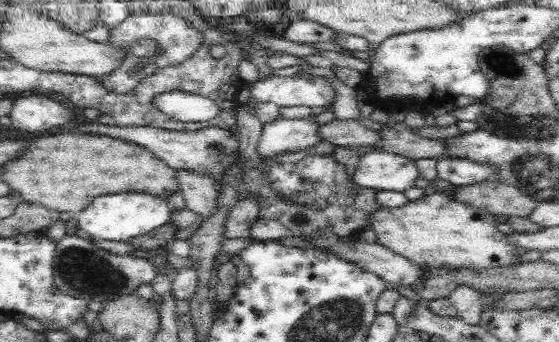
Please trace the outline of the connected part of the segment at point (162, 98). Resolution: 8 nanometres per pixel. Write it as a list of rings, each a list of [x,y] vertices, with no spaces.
[[[164,91],[154,95],[151,101],[161,114],[184,123],[209,121],[222,113],[213,100],[188,91]]]

